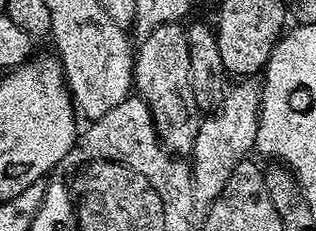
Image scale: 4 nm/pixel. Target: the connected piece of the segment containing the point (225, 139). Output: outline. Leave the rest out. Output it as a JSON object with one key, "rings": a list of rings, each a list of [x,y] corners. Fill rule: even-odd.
{"rings":[[[241,79],[229,87],[220,109],[201,119],[198,138],[194,138],[190,155],[192,202],[197,213],[208,211],[218,194],[222,194],[226,182],[230,182],[234,166],[238,166],[240,160],[249,159],[250,153],[255,149],[260,121],[260,90],[261,85],[255,79]]]}

